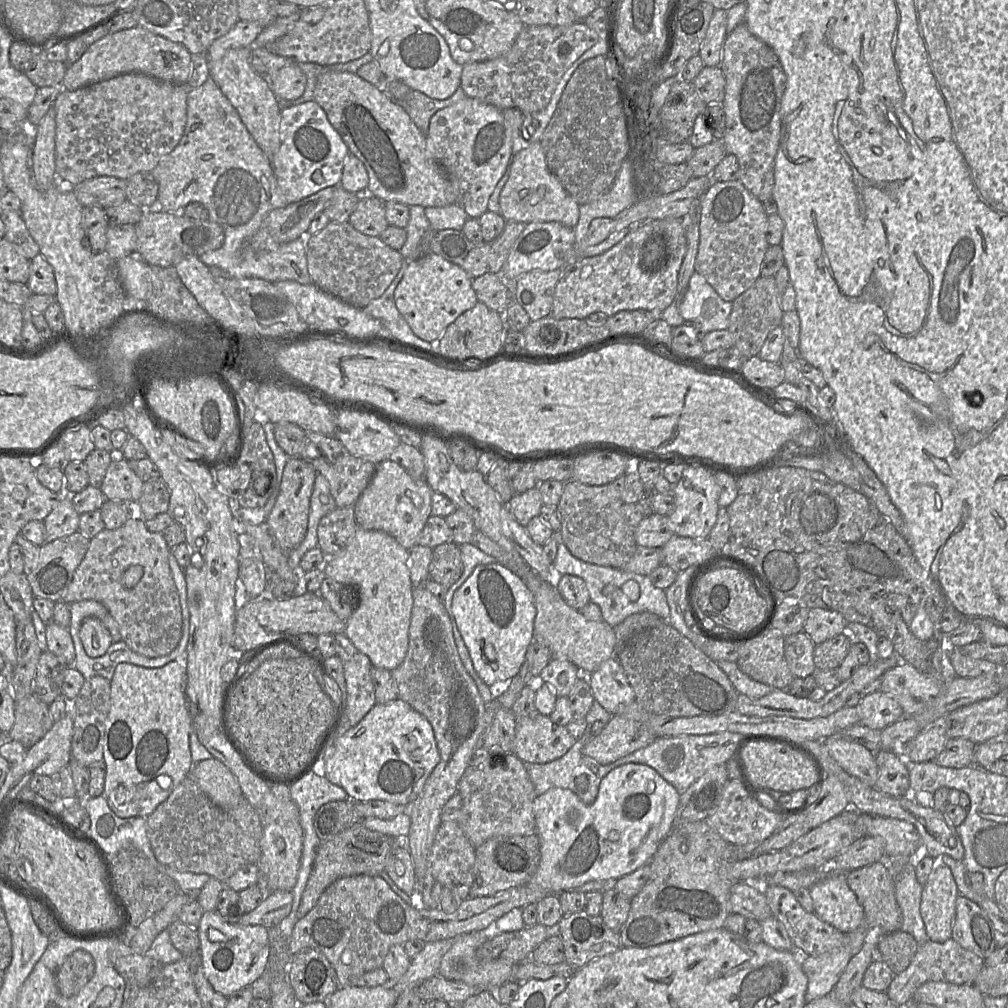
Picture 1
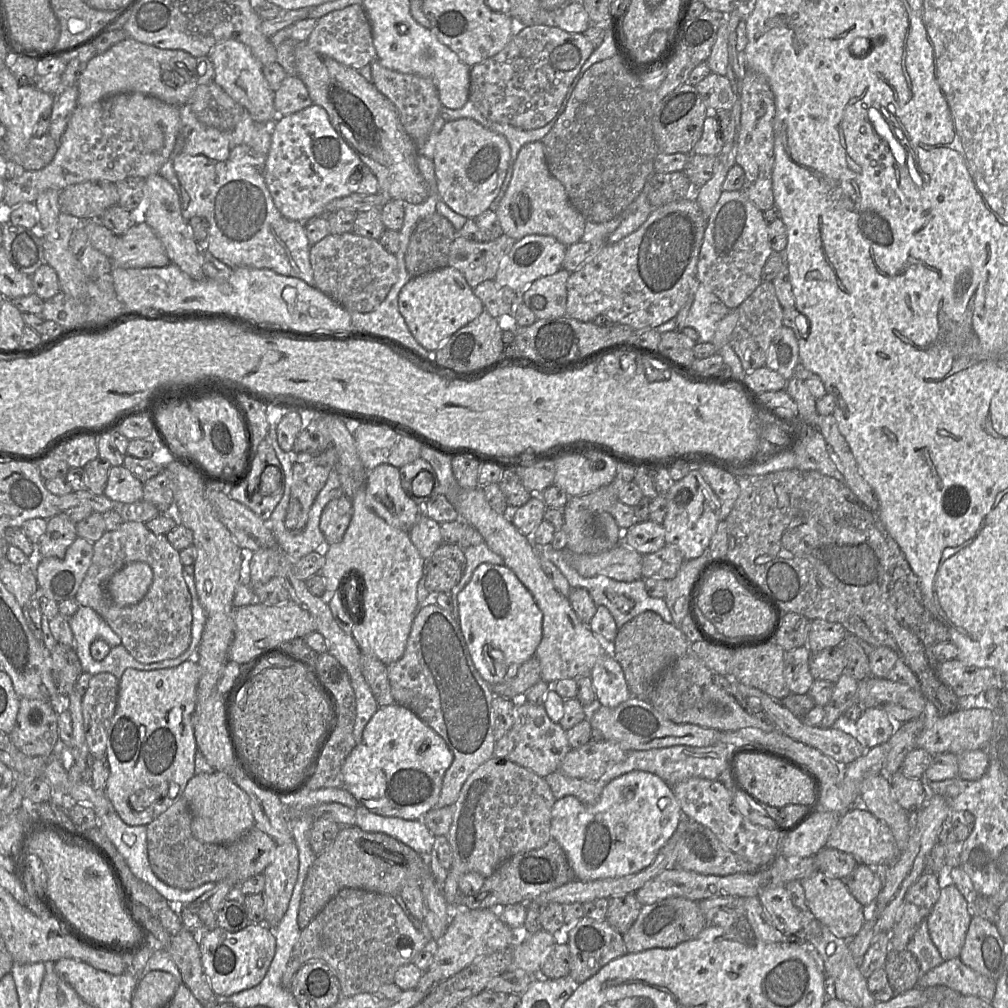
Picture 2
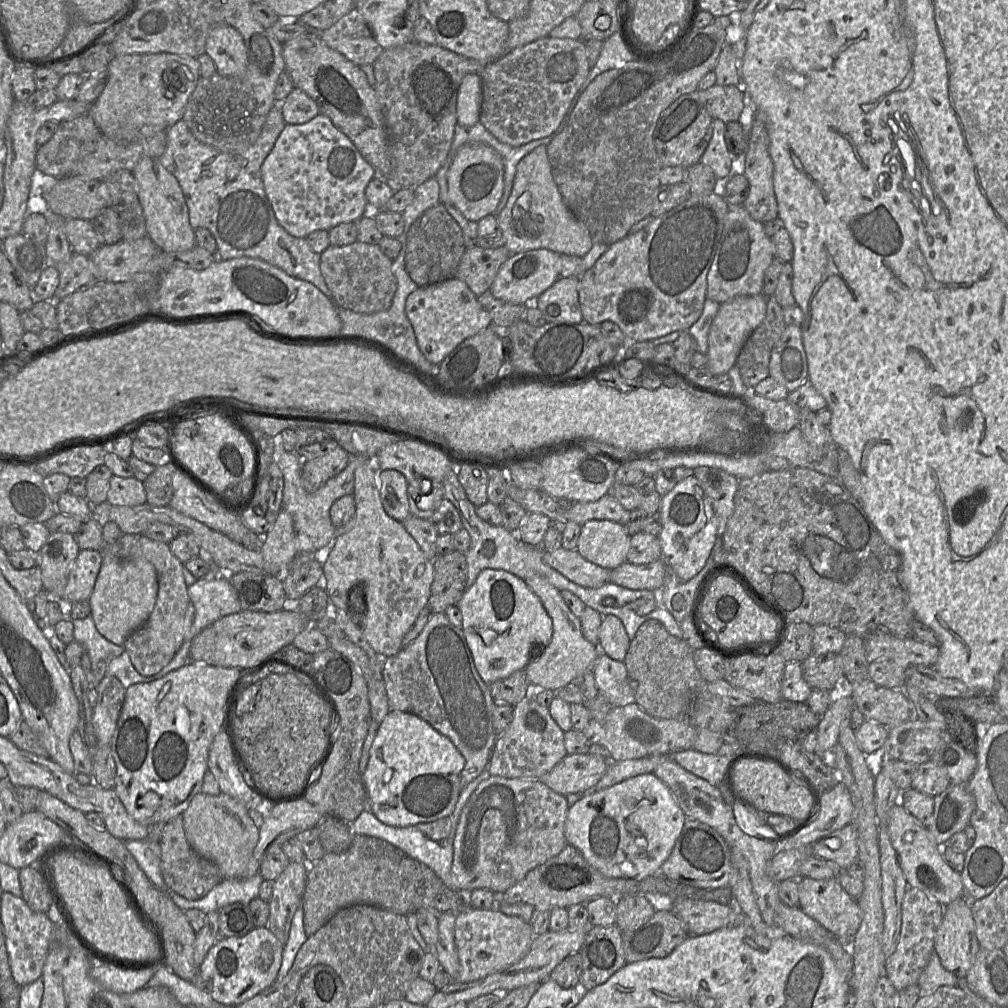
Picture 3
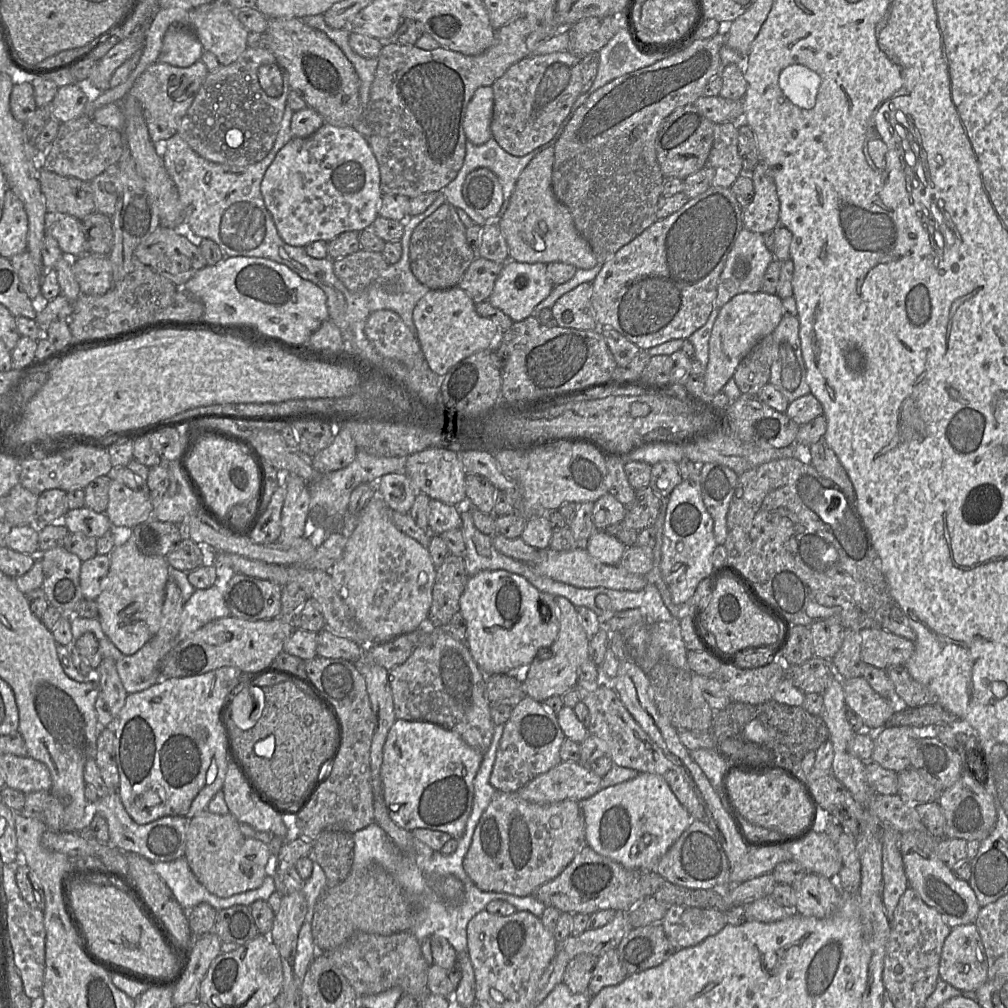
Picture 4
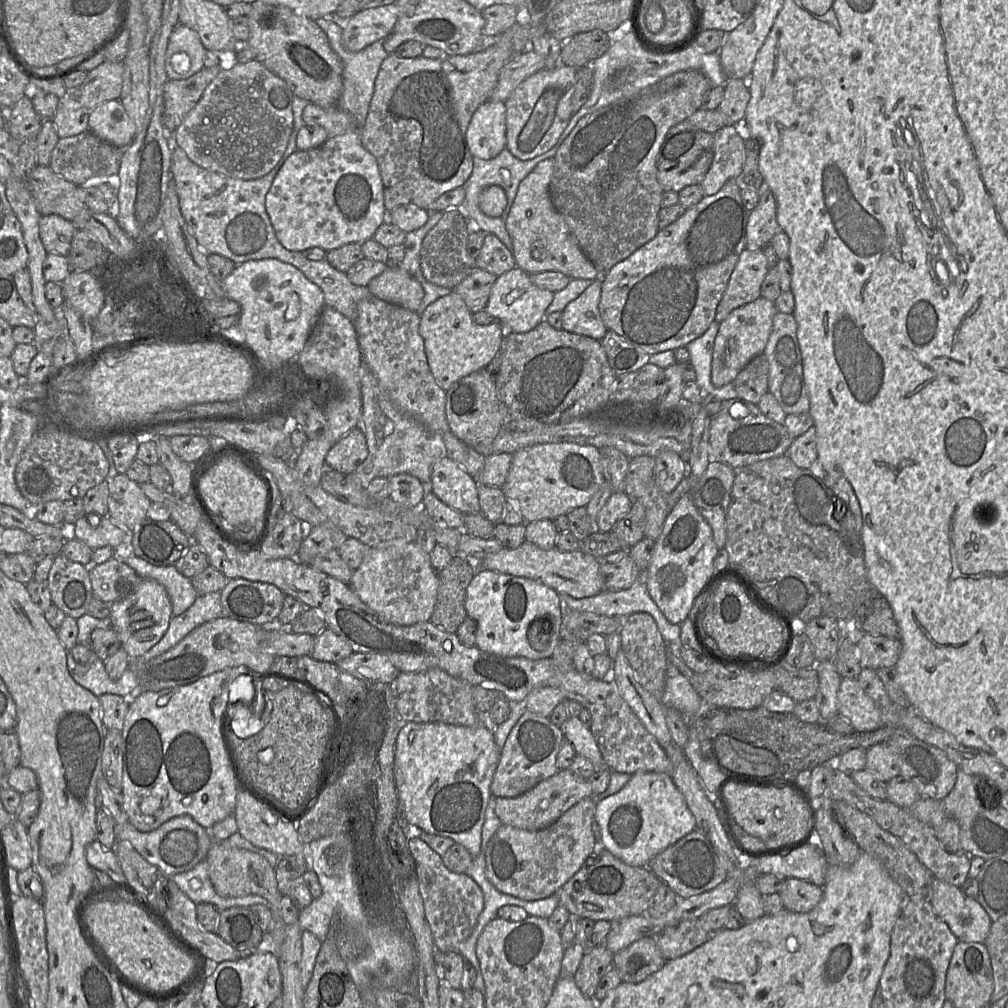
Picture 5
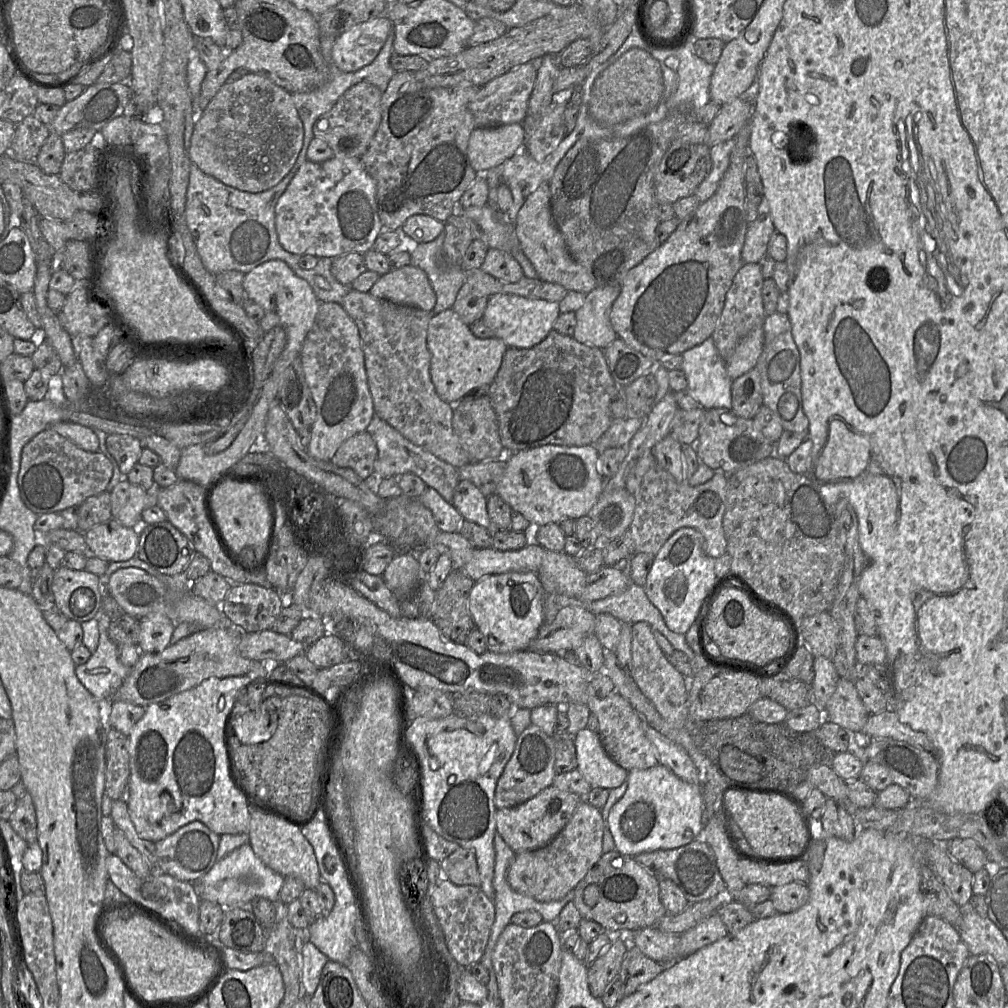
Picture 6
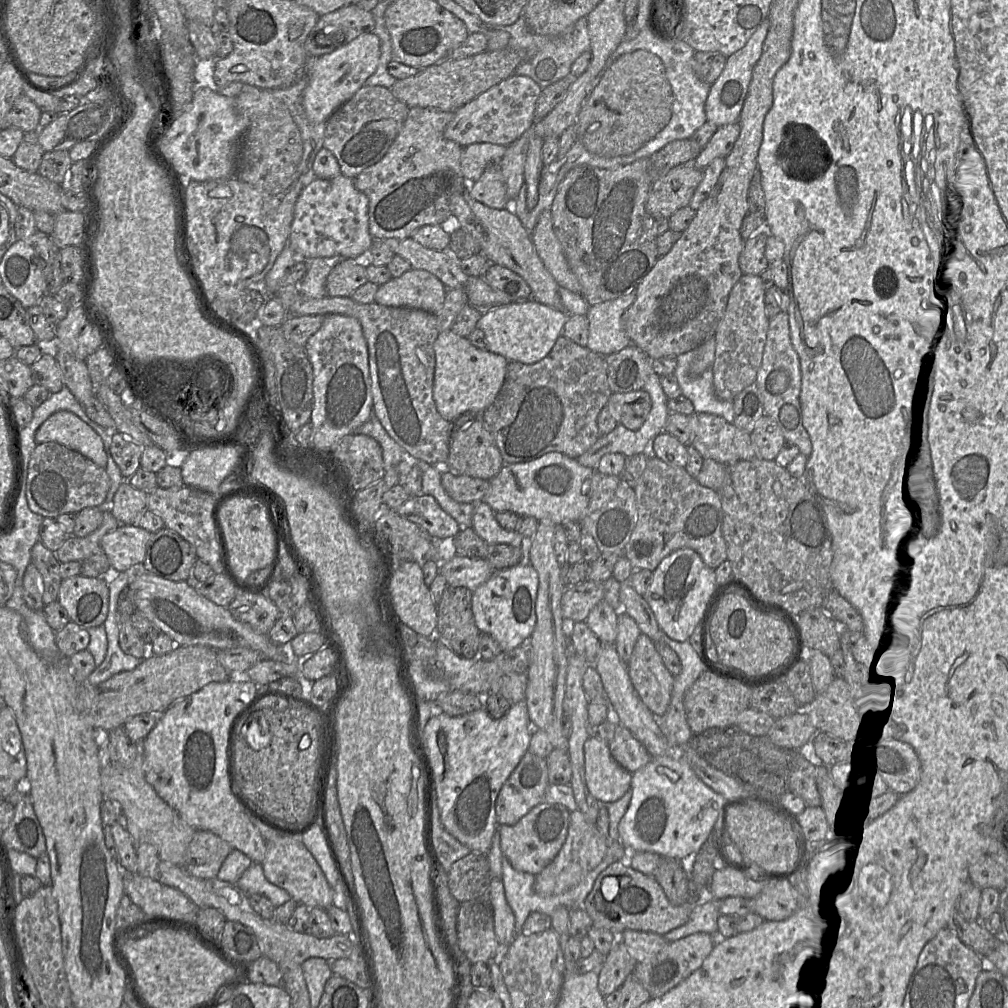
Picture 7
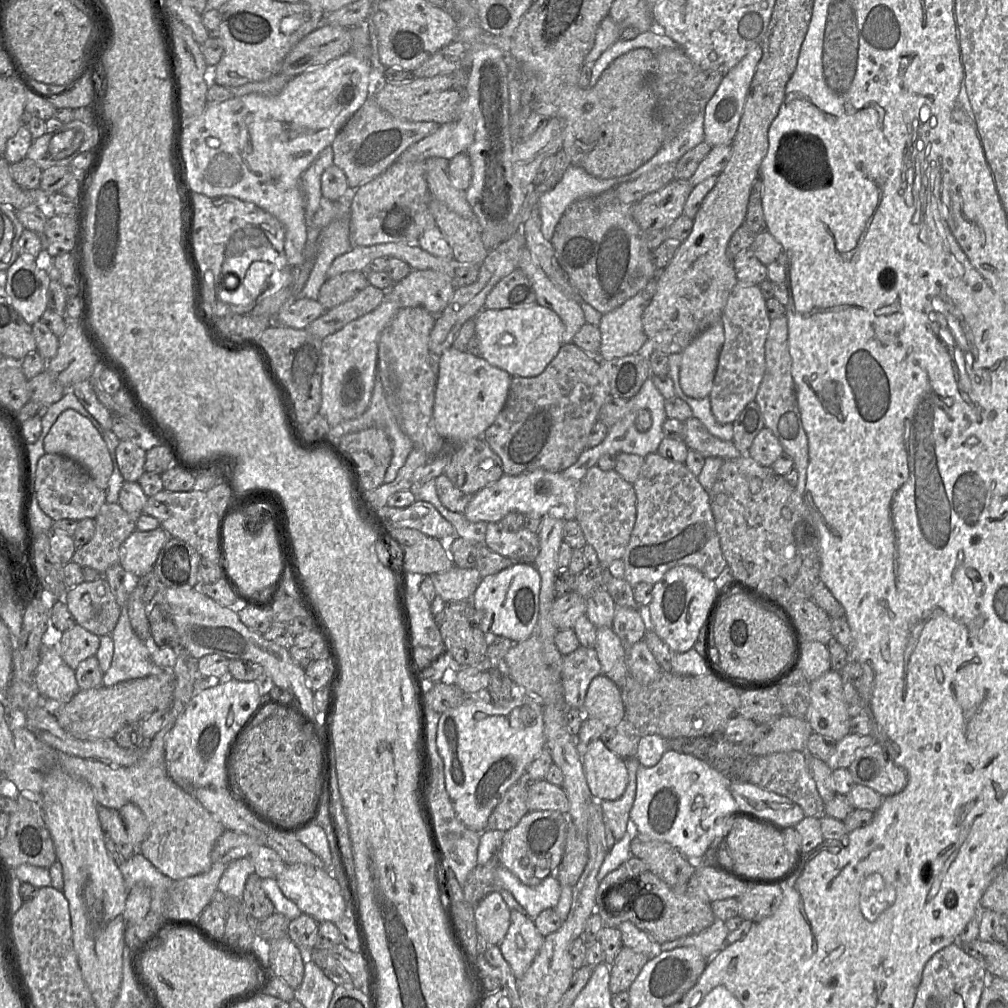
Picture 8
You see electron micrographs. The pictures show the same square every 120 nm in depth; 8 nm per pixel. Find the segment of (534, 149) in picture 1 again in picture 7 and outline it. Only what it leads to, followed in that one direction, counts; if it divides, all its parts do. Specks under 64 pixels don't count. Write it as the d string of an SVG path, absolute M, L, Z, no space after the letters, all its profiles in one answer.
M551 210L541 213L530 237L544 266L559 287L580 294L581 285L570 269L561 244L555 235Z

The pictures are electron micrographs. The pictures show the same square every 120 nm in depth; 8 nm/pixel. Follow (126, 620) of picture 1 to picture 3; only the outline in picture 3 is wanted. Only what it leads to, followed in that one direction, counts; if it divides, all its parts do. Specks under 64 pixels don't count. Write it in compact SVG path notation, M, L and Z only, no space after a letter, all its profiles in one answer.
M123 533L114 543L104 544L100 551L103 555L122 559L144 558L155 567L158 594L153 611L147 621L125 640L123 646L138 673L146 677L157 674L182 646L195 614L183 576L184 564L172 553L169 543L152 540L143 534Z

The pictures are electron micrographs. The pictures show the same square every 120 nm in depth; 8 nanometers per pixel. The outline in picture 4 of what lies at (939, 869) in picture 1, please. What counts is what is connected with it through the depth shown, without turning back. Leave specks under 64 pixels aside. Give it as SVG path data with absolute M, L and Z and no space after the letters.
M974 923L951 928L941 952L939 978L958 990L973 992L988 980L985 950Z

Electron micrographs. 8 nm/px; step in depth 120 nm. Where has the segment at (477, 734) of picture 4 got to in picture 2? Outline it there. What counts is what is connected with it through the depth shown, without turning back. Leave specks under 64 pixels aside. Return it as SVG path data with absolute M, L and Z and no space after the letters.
M434 601L420 608L404 654L387 666L387 673L395 703L414 712L444 739L453 753L453 762L445 772L434 808L454 805L469 775L493 757L496 740L491 686L477 671L461 627L451 612Z

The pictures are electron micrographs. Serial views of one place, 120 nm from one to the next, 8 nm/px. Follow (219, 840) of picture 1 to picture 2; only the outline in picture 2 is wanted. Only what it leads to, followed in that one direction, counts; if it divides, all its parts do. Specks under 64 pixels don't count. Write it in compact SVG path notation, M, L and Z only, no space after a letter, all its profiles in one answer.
M182 797L147 826L147 851L150 867L165 884L191 890L205 883L229 881L239 886L247 878L263 873L272 862L277 844L253 826L230 844L211 844L197 840L191 832L191 814Z

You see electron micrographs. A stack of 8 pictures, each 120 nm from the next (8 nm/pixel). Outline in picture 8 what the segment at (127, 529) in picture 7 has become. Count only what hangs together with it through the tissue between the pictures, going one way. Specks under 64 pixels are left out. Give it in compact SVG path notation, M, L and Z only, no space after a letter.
M161 526L150 531L135 530L120 547L119 564L138 577L153 571L160 550L170 538Z

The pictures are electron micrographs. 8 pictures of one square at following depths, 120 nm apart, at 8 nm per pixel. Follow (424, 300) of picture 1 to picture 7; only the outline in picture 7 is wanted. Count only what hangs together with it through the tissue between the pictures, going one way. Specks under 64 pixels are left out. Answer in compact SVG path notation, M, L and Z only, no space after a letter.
M452 330L439 332L434 352L433 398L438 412L450 422L463 414L481 415L498 395L509 361L499 354L473 346L467 337L458 336Z

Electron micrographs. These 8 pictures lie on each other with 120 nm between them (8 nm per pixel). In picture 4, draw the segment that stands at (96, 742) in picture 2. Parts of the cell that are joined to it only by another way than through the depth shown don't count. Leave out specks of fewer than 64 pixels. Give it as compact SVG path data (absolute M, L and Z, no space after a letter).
M111 658L102 660L100 666L94 671L94 678L99 684L101 693L114 718L119 716L125 704L126 692L116 669L116 661Z

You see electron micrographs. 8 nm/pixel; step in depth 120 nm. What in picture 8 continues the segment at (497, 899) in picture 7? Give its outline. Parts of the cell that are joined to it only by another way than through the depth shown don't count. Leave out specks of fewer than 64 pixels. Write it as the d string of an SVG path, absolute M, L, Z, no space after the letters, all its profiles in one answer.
M510 911L510 926L499 948L516 979L528 970L543 942L532 919L519 911Z

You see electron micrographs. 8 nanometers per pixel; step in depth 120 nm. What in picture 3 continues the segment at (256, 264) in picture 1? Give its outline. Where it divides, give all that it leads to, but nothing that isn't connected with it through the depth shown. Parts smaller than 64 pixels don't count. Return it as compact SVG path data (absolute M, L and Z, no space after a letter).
M276 101L263 125L257 141L246 151L219 151L195 138L185 121L181 119L167 130L167 145L159 158L162 166L178 181L184 195L189 215L189 223L195 230L206 228L213 235L217 244L217 259L230 260L250 257L263 260L288 275L312 283L324 295L331 298L320 271L320 254L313 251L306 238L290 235L277 221L272 206L266 195L261 167L272 150L277 138L286 126L282 115L282 101Z

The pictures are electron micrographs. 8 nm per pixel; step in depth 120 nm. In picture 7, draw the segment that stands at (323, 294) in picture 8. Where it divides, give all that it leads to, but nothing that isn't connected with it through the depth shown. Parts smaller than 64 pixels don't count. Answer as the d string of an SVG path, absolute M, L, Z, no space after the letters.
M342 259L326 279L326 293L329 297L350 297L368 281L365 259Z

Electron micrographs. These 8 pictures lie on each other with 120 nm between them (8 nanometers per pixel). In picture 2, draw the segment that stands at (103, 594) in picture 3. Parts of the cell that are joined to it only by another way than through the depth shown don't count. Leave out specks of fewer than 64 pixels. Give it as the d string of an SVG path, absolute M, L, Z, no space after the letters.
M132 562L117 571L108 582L108 592L119 606L140 602L153 581L151 567L143 562Z

